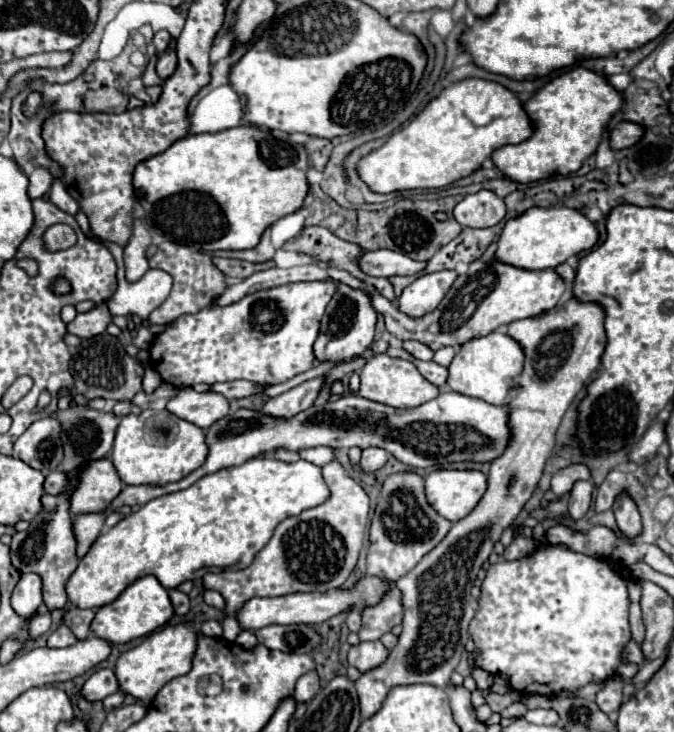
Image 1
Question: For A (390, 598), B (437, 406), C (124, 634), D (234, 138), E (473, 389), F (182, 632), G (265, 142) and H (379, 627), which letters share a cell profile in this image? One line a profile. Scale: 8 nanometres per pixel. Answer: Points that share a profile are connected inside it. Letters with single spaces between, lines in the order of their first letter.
A H
B
C
D G
E
F

